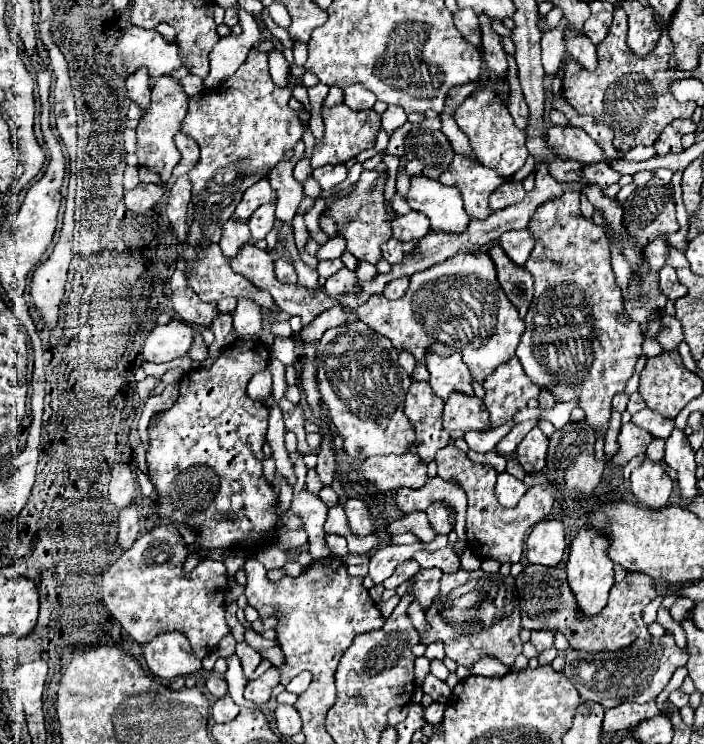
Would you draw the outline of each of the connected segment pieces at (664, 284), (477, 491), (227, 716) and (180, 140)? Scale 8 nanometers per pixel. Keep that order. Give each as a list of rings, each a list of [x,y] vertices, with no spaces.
[[[664,266],[658,274],[660,274],[660,288],[662,288],[662,292],[664,292],[672,302],[674,302],[676,298],[686,296],[688,288],[682,286],[682,284],[678,282],[678,278],[676,278],[676,270],[674,270],[672,266]]]
[[[448,444],[446,448],[436,452],[436,464],[438,464],[438,474],[444,480],[456,478],[462,484],[466,496],[468,496],[466,536],[468,536],[468,548],[472,550],[472,554],[476,554],[482,560],[484,558],[494,558],[500,564],[518,562],[520,556],[522,556],[522,544],[524,544],[526,532],[534,524],[544,520],[552,510],[552,504],[556,500],[554,494],[552,494],[552,488],[532,486],[532,488],[528,488],[524,498],[518,502],[518,506],[504,508],[502,504],[498,504],[496,496],[494,496],[494,484],[496,484],[498,472],[490,464],[474,464],[454,444]]]
[[[228,694],[218,698],[212,706],[212,716],[216,722],[230,722],[238,716],[238,712],[240,712],[240,706]]]
[[[178,132],[178,134],[174,136],[174,140],[176,140],[176,148],[178,148],[180,154],[182,154],[180,162],[178,162],[176,168],[174,168],[174,176],[182,176],[182,174],[186,174],[188,170],[194,168],[194,164],[198,162],[200,152],[198,152],[198,144],[194,144],[194,140],[190,140],[190,136],[186,136],[186,134],[182,134],[182,132]]]

